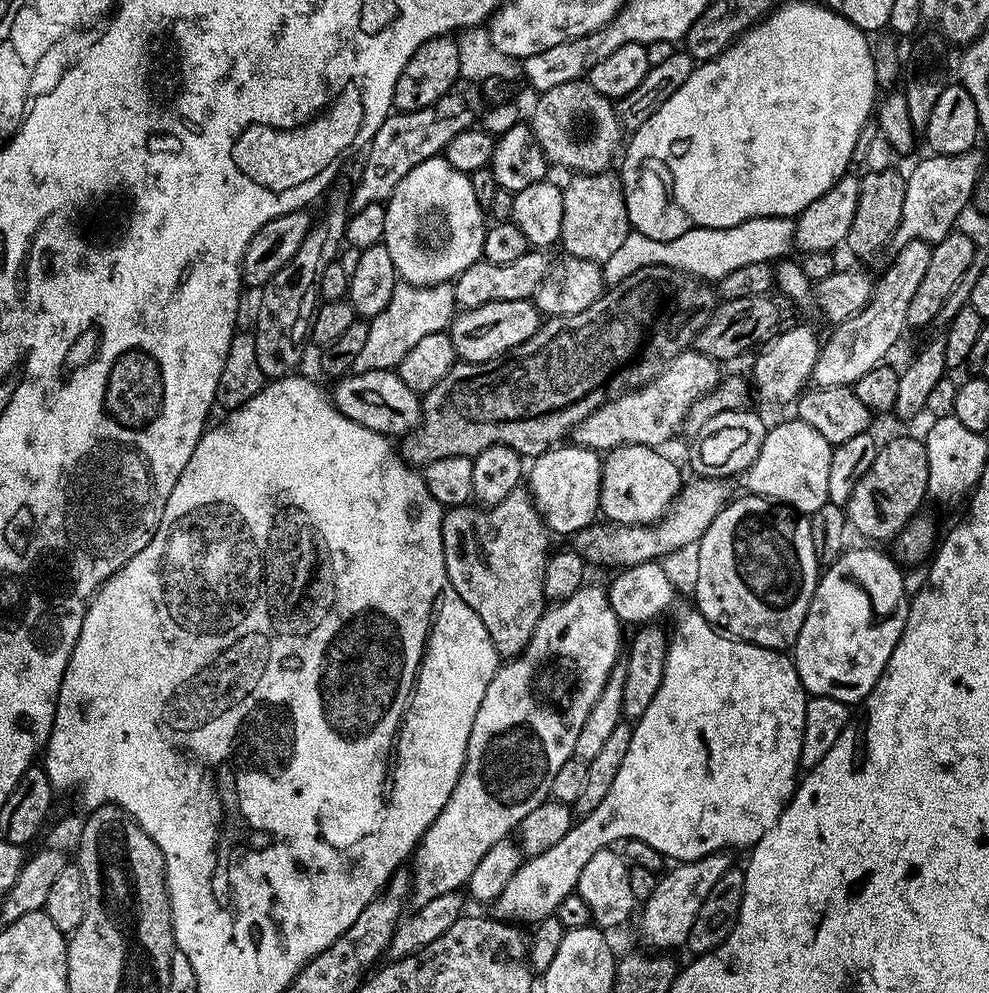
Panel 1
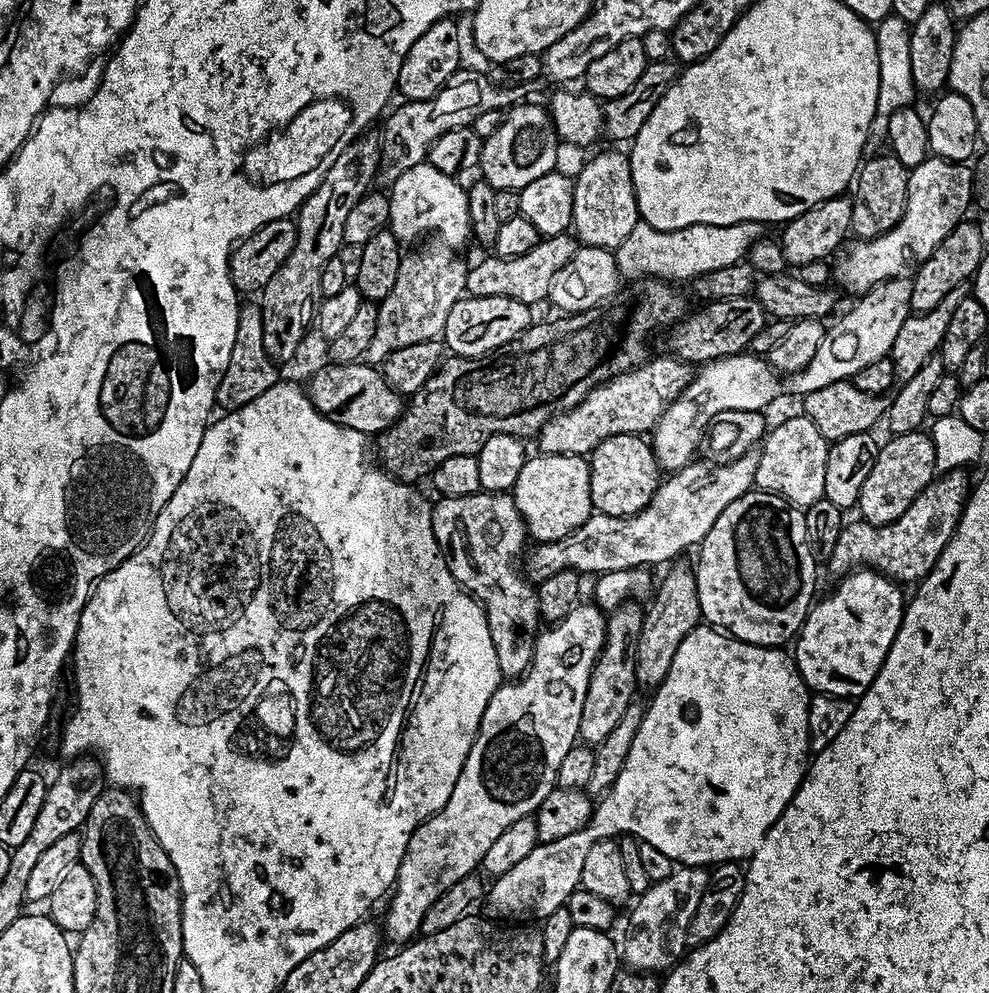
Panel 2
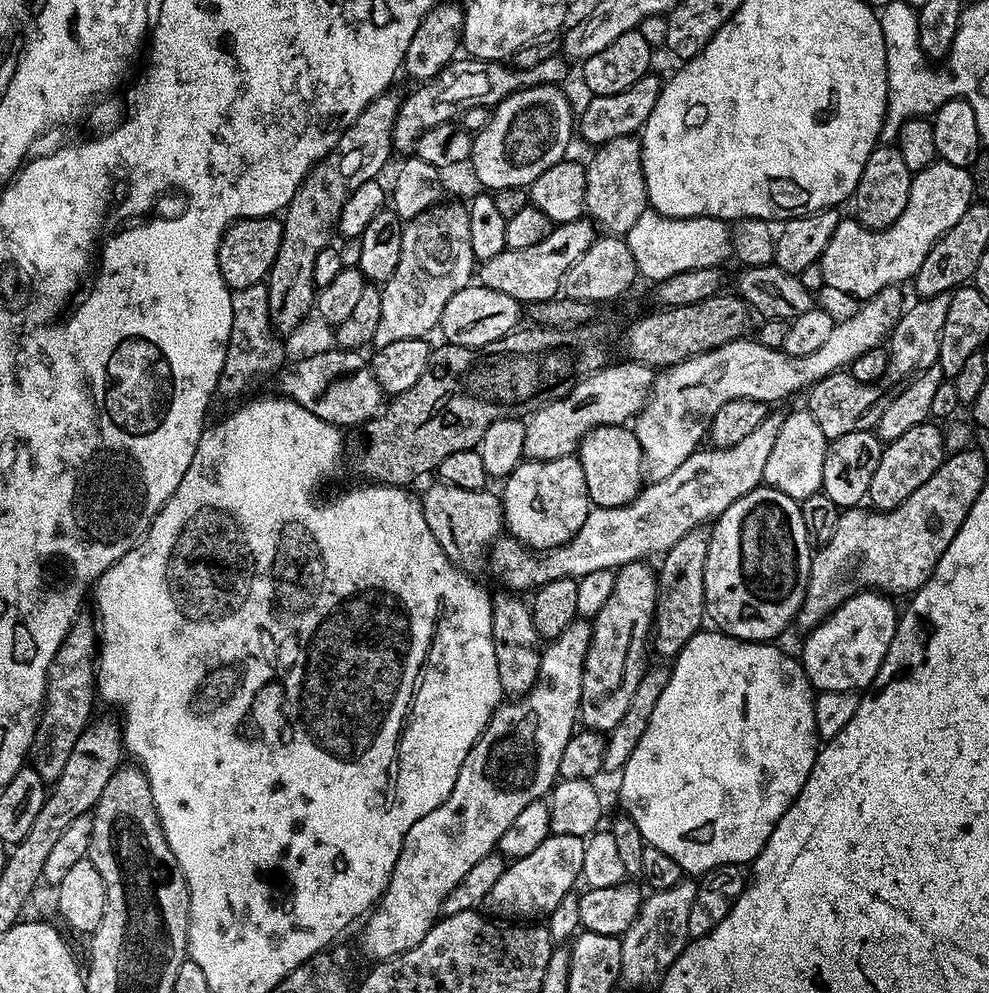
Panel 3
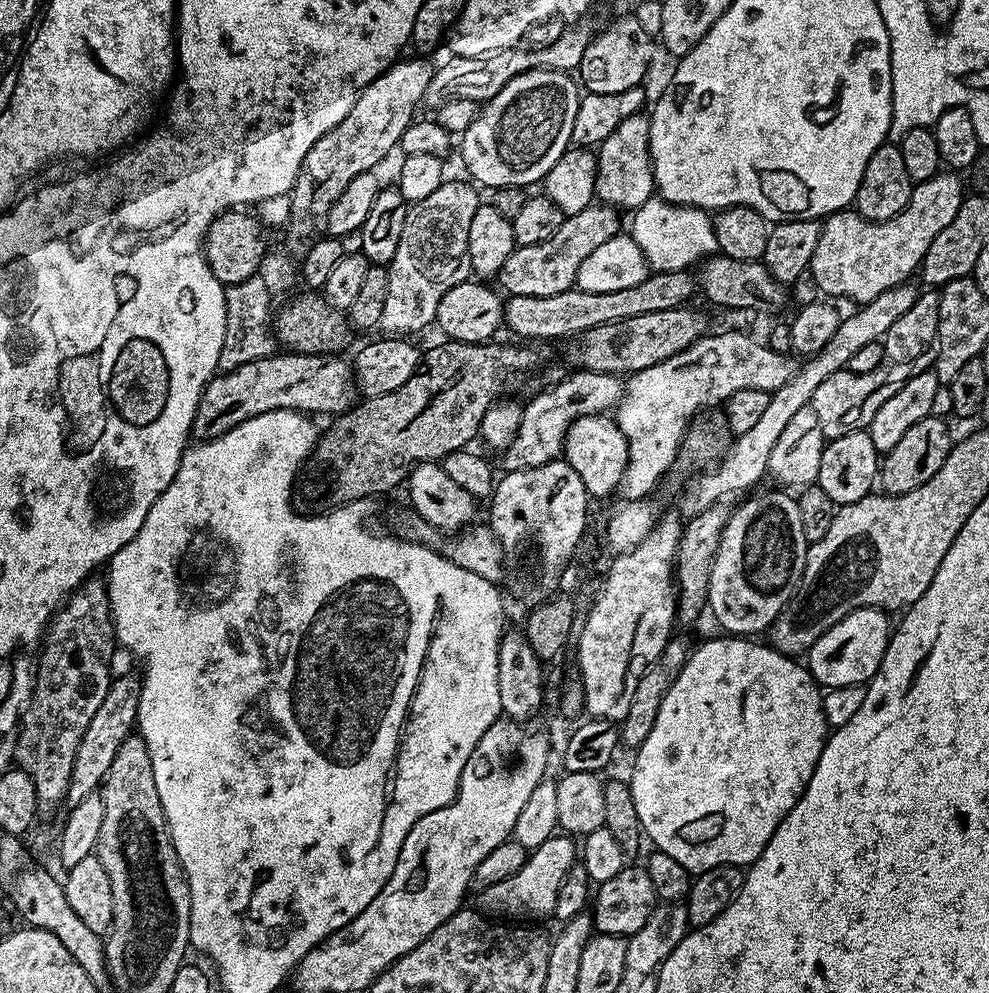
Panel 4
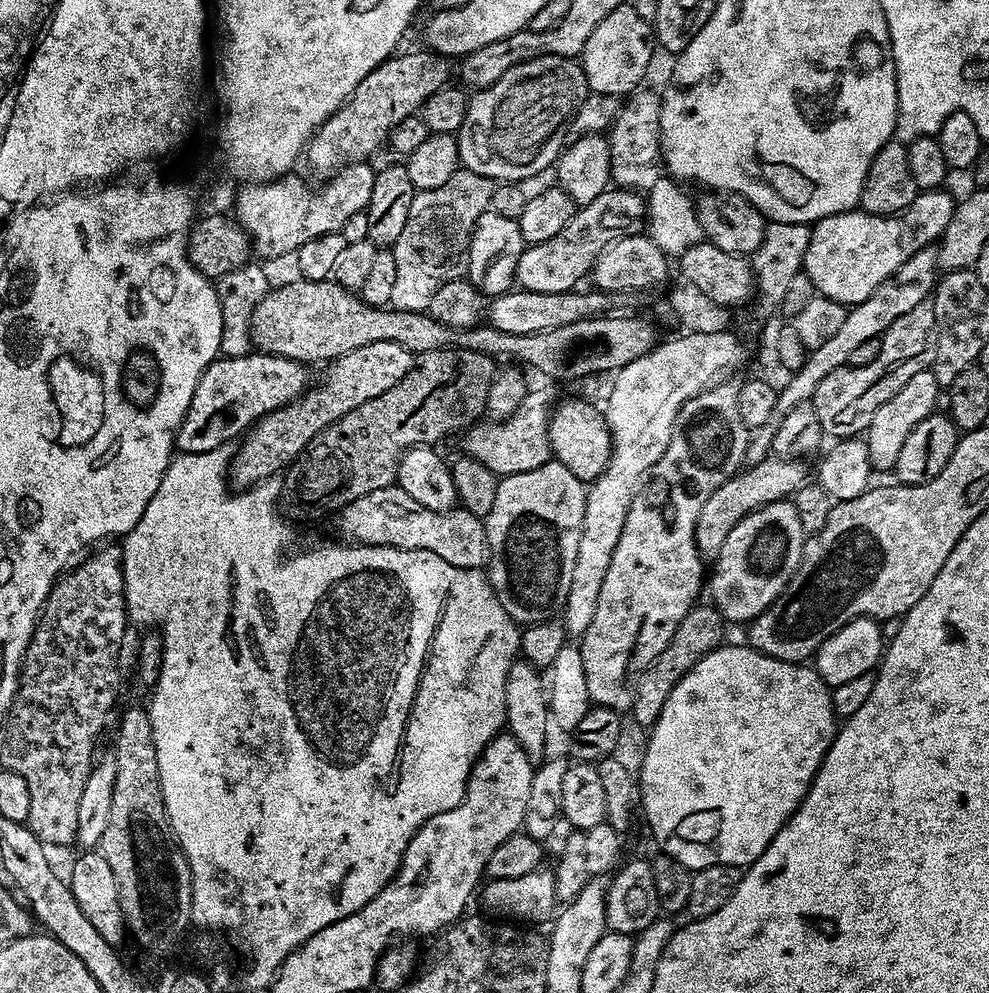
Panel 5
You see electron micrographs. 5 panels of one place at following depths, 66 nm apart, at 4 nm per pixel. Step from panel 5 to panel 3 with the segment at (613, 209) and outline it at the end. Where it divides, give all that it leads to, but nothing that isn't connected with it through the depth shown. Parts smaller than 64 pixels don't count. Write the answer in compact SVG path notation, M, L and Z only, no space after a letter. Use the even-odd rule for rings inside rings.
M581 218L555 225L536 246L526 249L505 248L502 254L481 263L478 268L478 284L501 294L508 294L524 306L551 301L561 291L564 275L570 270L570 266L574 266L574 262L578 262L578 258L582 258L582 254L590 250L596 239L598 228L591 219Z

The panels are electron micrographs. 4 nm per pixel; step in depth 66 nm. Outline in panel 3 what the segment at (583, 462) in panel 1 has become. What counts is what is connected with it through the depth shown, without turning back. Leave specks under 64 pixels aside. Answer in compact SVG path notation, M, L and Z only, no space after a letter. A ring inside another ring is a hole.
M575 455L553 460L525 459L503 484L504 527L507 535L519 540L525 548L547 550L562 546L586 522L590 501L586 478Z

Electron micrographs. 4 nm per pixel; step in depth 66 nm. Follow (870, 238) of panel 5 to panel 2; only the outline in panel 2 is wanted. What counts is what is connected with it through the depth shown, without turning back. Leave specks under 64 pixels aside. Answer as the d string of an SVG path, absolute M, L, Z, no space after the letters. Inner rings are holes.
M929 155L917 168L909 171L908 197L902 218L889 232L878 238L853 239L835 257L835 283L840 283L848 292L863 294L882 282L893 280L895 276L905 275L909 271L908 264L915 265L934 254L938 242L942 242L942 238L946 238L946 234L950 234L950 230L954 230L954 226L958 226L961 220L965 219L967 212L964 211L970 208L971 204L971 167L964 162Z

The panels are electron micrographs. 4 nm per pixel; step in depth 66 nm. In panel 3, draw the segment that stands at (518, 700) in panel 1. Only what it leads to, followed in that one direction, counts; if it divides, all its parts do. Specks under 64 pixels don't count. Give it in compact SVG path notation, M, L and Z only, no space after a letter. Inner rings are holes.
M577 618L573 624L566 626L566 630L562 630L557 640L551 641L541 651L540 669L534 687L522 697L501 703L470 754L466 754L466 762L462 762L462 770L458 770L458 782L454 782L450 798L442 802L438 810L430 810L426 818L418 818L418 822L410 826L406 842L402 842L402 850L398 854L398 862L392 871L390 882L383 896L363 921L365 924L360 932L360 948L369 956L369 961L389 960L406 950L414 950L414 946L418 946L418 942L426 938L428 931L440 919L446 894L450 894L450 890L454 890L454 886L462 882L462 877L477 862L482 862L482 858L497 851L502 834L506 834L510 822L518 818L520 811L526 810L530 802L551 793L560 774L558 762L562 762L562 750L566 750L566 742L572 737L578 724L582 670L591 641L591 623L587 619Z

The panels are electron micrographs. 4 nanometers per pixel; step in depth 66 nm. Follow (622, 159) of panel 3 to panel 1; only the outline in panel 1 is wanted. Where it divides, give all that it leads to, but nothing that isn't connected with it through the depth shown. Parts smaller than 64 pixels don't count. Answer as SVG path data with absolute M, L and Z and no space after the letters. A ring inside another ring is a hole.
M611 171L589 172L573 175L571 178L573 180L569 184L563 185L564 201L559 243L564 244L563 251L569 256L597 262L606 261L632 231L619 175Z

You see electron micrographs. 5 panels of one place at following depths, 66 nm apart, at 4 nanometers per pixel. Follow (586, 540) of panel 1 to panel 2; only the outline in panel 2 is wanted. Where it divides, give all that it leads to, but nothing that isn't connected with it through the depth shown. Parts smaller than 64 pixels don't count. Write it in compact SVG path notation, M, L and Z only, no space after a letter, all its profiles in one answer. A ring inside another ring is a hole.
M753 450L729 464L695 459L661 481L654 498L634 515L611 516L596 512L566 538L537 543L536 549L523 557L522 571L533 585L538 585L550 578L550 574L571 568L581 574L599 574L671 563L670 560L686 548L699 545L718 520L718 515L755 487L759 457L759 451Z

